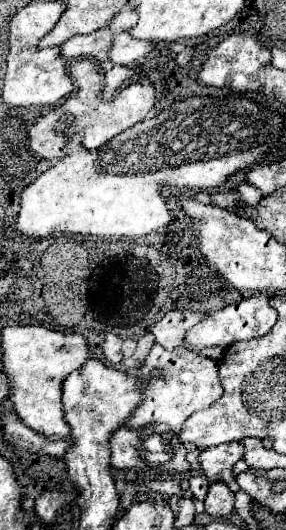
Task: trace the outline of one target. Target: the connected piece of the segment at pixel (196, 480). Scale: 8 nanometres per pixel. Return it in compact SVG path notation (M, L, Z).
M194 476L190 478L190 490L196 500L204 500L208 494L208 480L204 476Z

